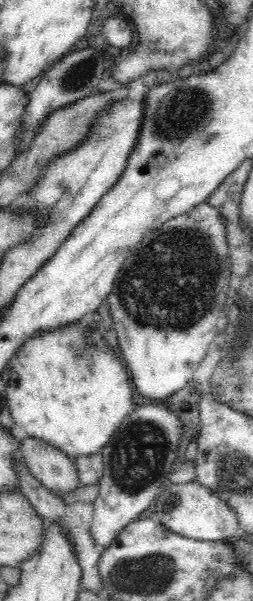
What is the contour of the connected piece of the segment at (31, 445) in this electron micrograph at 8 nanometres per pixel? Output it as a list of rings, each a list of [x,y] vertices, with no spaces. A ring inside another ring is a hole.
[[[22,439],[21,455],[32,476],[52,494],[62,498],[82,486],[75,461],[40,439]]]

